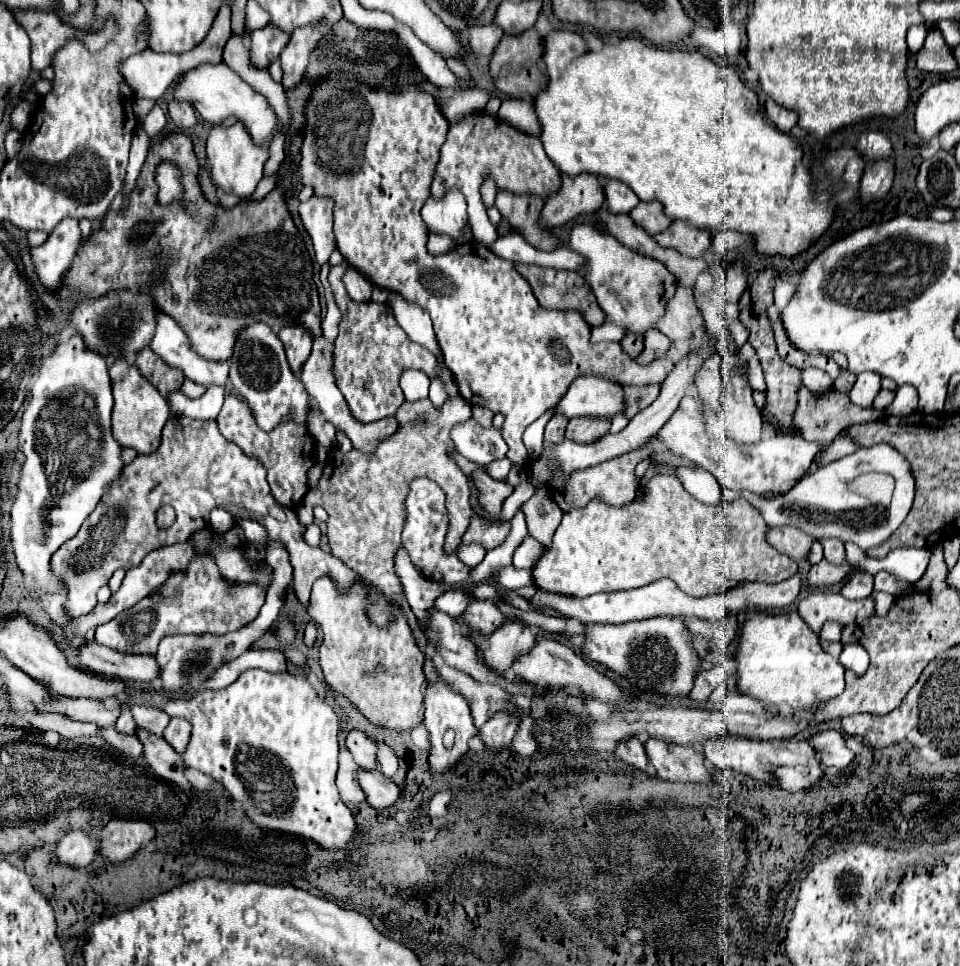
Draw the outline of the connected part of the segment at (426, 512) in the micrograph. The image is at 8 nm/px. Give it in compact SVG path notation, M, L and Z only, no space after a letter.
M426 477L414 479L410 485L410 495L404 505L408 517L402 529L402 545L410 553L410 559L414 567L420 571L420 575L430 581L446 585L458 585L468 581L472 567L462 563L456 551L454 553L444 551L446 531L448 531L448 511L446 511L446 493L440 489L440 485Z

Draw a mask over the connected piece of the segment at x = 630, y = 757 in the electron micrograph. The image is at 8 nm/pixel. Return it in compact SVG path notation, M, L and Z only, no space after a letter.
M630 739L628 743L618 743L616 747L616 755L632 765L634 769L640 769L640 771L648 771L648 757L646 757L646 749L644 745L640 743L640 739Z

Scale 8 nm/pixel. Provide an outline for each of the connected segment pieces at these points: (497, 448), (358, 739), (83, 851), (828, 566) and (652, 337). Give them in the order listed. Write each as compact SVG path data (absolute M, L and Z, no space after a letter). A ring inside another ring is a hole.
M474 419L452 429L452 441L456 443L456 451L468 457L474 463L488 465L492 461L506 457L506 441L502 439L502 431L484 429Z
M350 731L348 739L346 739L346 747L352 753L354 761L358 763L360 769L364 771L372 771L378 765L378 749L372 743L372 739L368 735L364 735L362 731Z
M70 831L56 847L56 865L86 867L96 859L96 849L96 843L84 831Z
M820 561L818 565L812 565L808 571L808 579L806 579L808 589L822 589L828 585L836 585L846 577L848 571L850 571L850 565L840 567L840 565Z
M648 331L648 335L644 335L644 350L636 358L641 365L647 365L657 358L663 357L663 353L669 348L671 340L664 337L660 331Z

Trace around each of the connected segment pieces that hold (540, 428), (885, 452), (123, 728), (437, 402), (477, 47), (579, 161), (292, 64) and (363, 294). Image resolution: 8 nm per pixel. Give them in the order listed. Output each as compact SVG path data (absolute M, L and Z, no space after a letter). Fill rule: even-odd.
M555 405L552 409L549 409L536 421L531 423L525 430L523 434L523 442L527 448L529 457L538 456L542 449L544 448L544 429L547 422L553 416L554 409L557 407Z
M876 443L874 447L862 447L852 455L846 455L838 461L820 467L816 473L804 477L786 495L780 495L772 501L762 501L750 491L742 491L740 497L760 509L768 527L792 525L800 531L806 531L816 541L834 537L842 543L852 541L860 549L868 551L872 547L882 545L906 519L914 499L914 477L908 467L908 461L900 455L896 447L890 447L890 443ZM810 511L854 511L856 515L850 523L810 523Z
M124 709L122 715L116 721L116 731L118 733L126 733L126 735L136 735L136 729L138 729L138 725L134 723L132 713L128 709Z
M432 379L432 385L430 385L430 401L434 403L434 407L442 407L444 401L446 401L446 391L440 383L440 379Z
M490 23L490 25L472 25L468 47L476 57L490 57L502 35L504 35L502 29L496 27L494 23Z
M552 31L544 38L544 54L542 56L542 61L546 65L548 83L546 83L546 87L544 87L542 91L538 91L538 97L534 97L534 111L536 111L536 117L538 117L538 121L540 121L540 129L542 129L540 141L544 143L544 151L546 151L546 155L550 157L550 161L552 161L562 173L566 173L566 175L570 175L570 177L580 175L580 173L592 173L592 175L598 175L598 177L618 179L618 181L626 183L630 189L634 189L634 193L638 195L640 201L646 201L646 203L650 203L650 201L660 201L660 203L664 205L664 213L666 213L670 219L686 221L686 223L690 223L692 227L698 227L698 229L708 229L708 231L728 231L728 229L734 229L734 231L740 231L740 233L752 233L752 235L756 237L756 249L758 249L758 253L768 253L768 255L774 255L774 253L778 253L778 255L798 255L800 251L808 249L810 243L812 243L816 237L820 237L820 235L828 229L828 225L830 225L830 221L832 221L832 217L834 217L834 207L828 205L830 193L828 193L828 191L820 191L820 193L814 191L814 187L812 187L812 177L810 177L810 173L808 173L808 171L804 169L804 165L802 165L802 149L800 149L800 145L798 145L796 141L792 141L786 133L780 133L780 131L776 131L770 123L766 123L766 119L764 119L762 113L760 113L760 105L758 105L756 93L750 91L748 87L744 87L744 83L738 79L738 75L736 75L734 69L730 69L730 67L720 67L720 65L716 65L714 61L710 61L708 57L704 57L702 53L696 53L696 51L666 51L666 49L660 49L660 47L644 45L638 37L622 37L618 43L606 43L602 51L588 51L588 55L582 55L584 51L586 51L586 43L582 41L582 37L580 37L578 33L572 31ZM572 55L576 55L576 57L582 55L582 57L570 59L568 63L552 63L552 58L556 58L556 61L562 61L562 59L572 57Z
M308 25L302 29L296 29L288 41L288 45L284 47L282 55L280 55L280 63L282 63L282 85L286 89L292 89L294 85L300 83L300 79L306 73L308 67L308 55L310 51L318 45L318 41L324 37L328 29L320 27L320 25Z
M348 269L342 281L344 281L344 287L348 291L348 297L352 301L366 303L371 300L373 285L355 269Z

